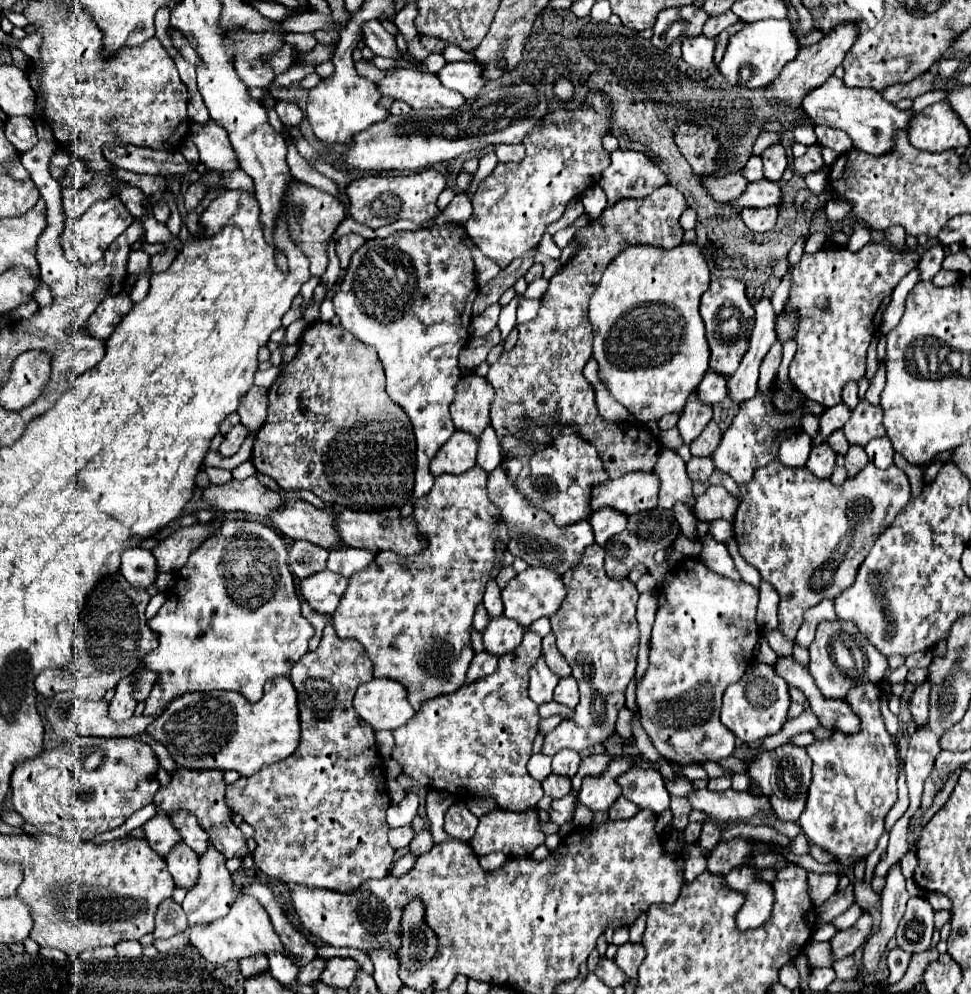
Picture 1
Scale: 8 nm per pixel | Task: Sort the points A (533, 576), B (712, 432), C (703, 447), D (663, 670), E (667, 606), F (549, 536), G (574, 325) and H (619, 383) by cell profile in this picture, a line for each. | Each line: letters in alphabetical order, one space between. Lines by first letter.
A
B C
D E
F
G
H

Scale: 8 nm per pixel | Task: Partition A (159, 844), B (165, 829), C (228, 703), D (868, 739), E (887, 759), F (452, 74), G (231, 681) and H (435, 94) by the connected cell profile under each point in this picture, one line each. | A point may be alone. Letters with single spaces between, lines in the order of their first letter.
A B
C
D E
F
G
H

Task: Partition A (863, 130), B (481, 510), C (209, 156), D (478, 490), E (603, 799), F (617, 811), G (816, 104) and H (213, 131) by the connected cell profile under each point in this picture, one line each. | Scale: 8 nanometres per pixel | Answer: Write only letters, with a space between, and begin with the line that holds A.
A G
B D
C H
E
F

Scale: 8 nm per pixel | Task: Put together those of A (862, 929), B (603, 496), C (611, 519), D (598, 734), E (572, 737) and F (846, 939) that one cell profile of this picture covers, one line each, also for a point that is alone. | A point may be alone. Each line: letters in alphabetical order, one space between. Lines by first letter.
A F
B
C
D E

